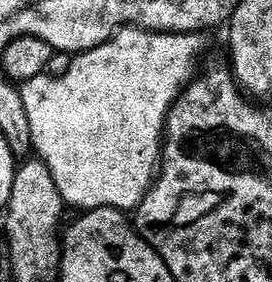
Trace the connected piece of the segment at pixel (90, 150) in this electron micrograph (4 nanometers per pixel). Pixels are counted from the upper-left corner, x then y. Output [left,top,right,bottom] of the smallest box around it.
[21,26,206,212]

